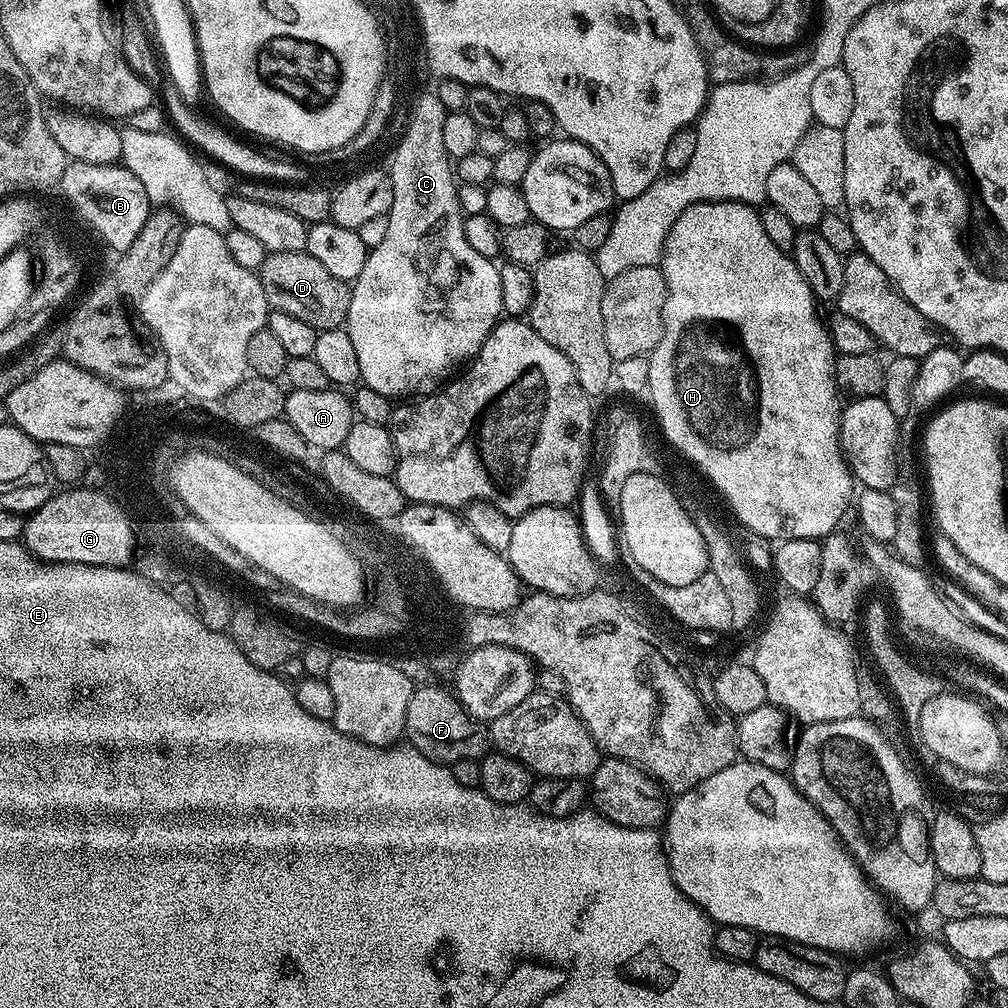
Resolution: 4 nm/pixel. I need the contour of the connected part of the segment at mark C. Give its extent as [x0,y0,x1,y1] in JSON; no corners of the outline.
[346,94,504,398]

